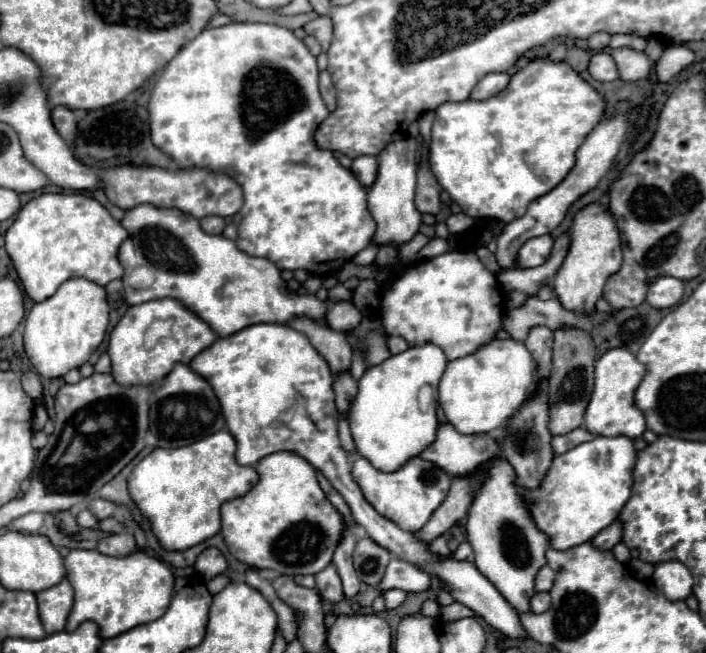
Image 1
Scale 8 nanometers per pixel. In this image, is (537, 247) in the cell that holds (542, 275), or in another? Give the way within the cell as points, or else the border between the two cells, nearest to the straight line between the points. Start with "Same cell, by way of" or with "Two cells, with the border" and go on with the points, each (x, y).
Two cells, with the border (515, 267), (520, 269), (536, 268), (537, 266), (544, 264), (548, 260), (548, 257), (551, 255), (554, 240)

